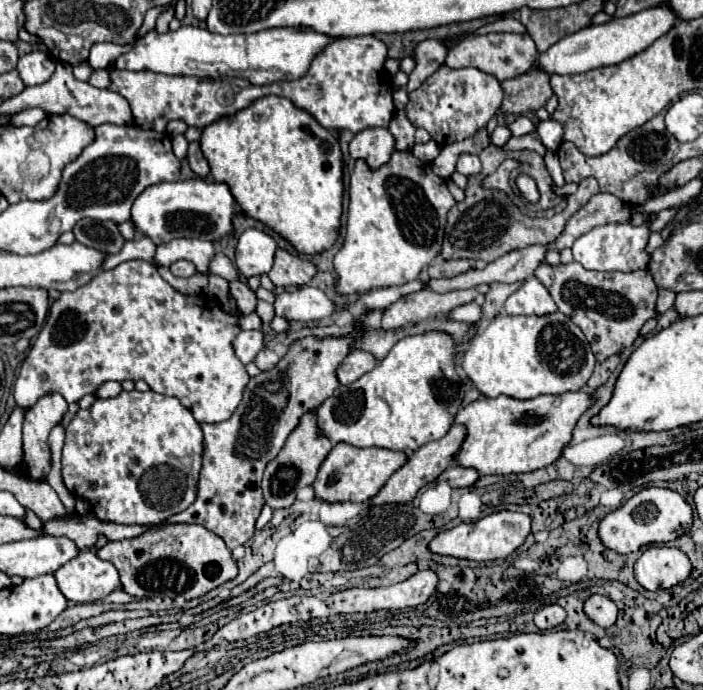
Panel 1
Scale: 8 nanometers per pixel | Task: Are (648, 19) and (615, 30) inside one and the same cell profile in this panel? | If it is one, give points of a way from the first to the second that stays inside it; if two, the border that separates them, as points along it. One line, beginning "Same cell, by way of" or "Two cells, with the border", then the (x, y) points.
Same cell, by way of (632, 33)

